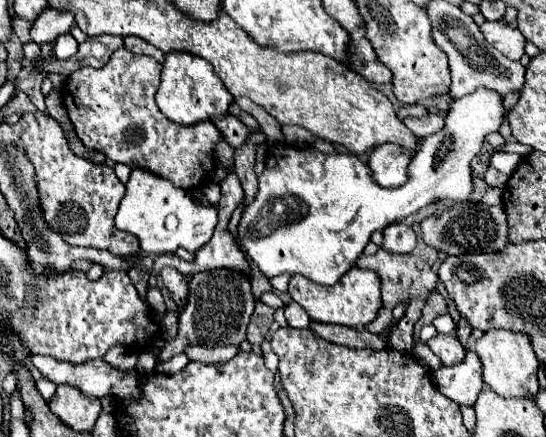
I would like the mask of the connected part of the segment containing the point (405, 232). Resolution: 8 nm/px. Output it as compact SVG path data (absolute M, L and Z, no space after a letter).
M393 223L383 231L383 249L391 251L391 253L411 253L415 243L417 243L417 235L415 231L405 225L405 223Z

